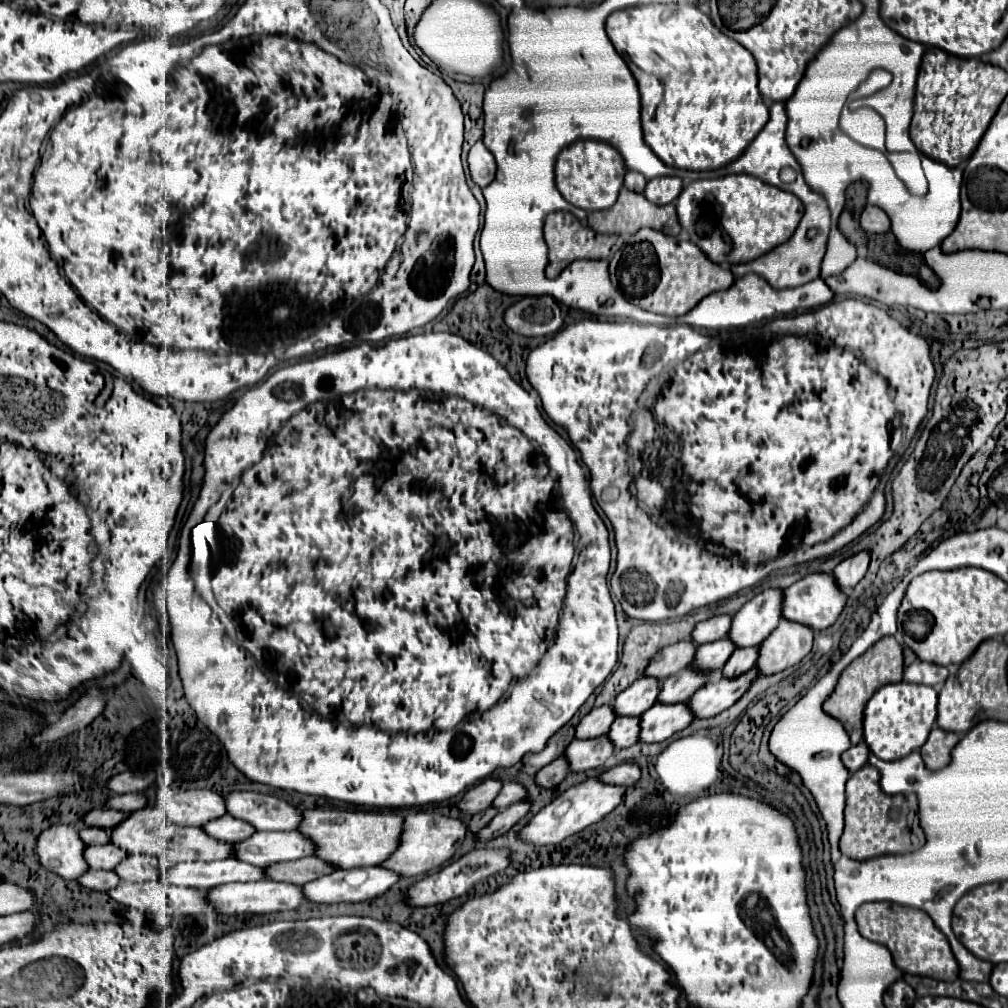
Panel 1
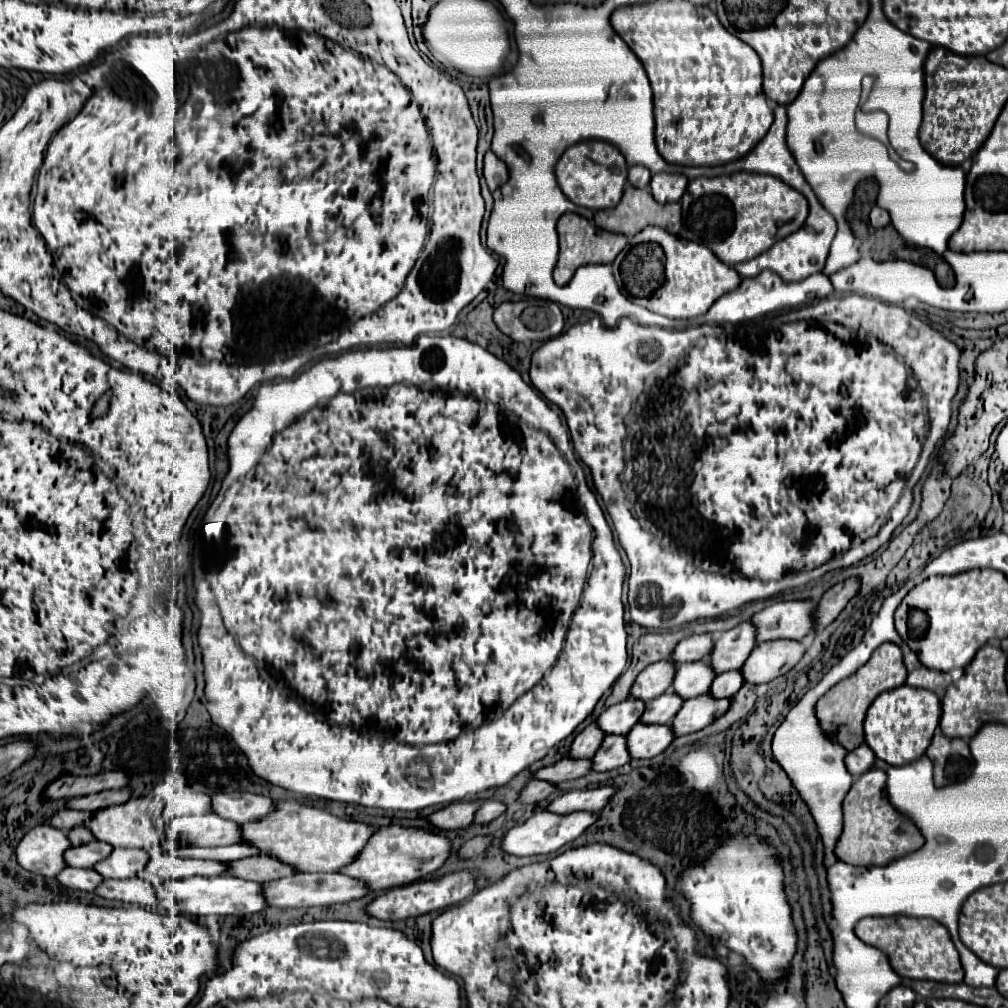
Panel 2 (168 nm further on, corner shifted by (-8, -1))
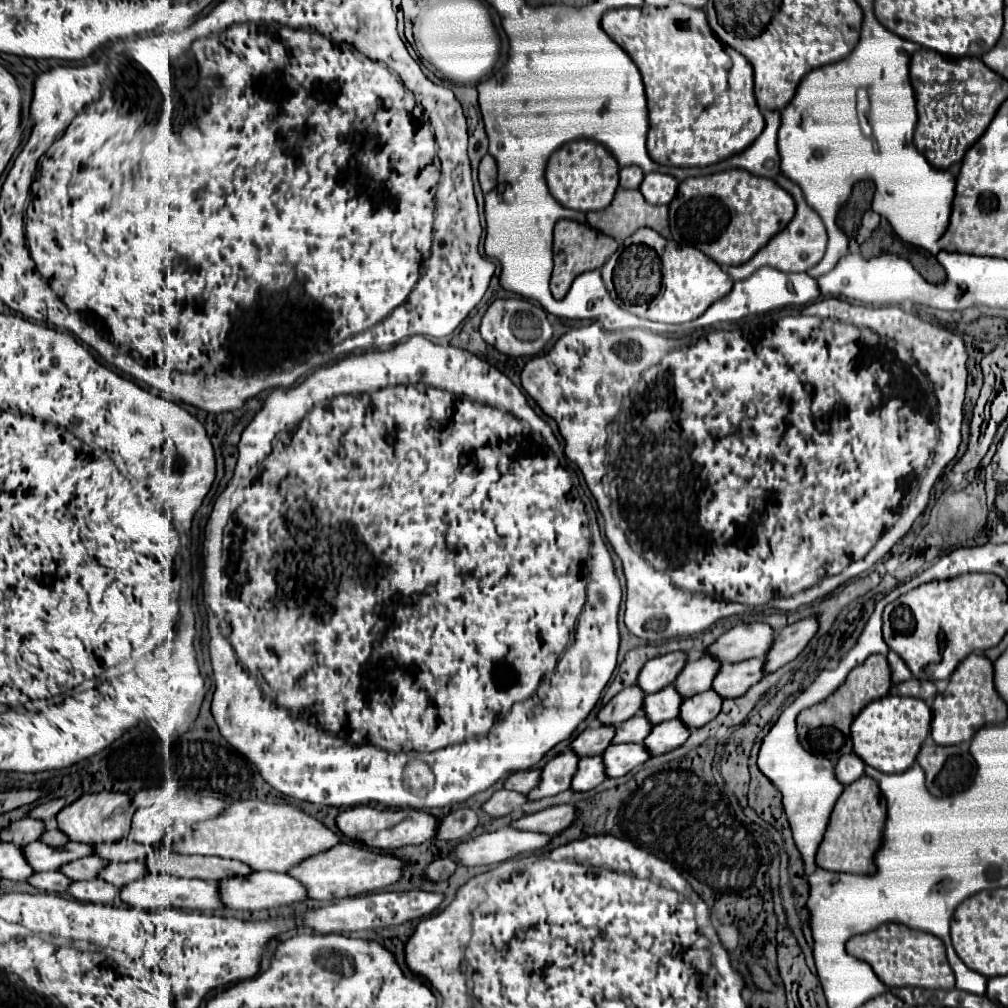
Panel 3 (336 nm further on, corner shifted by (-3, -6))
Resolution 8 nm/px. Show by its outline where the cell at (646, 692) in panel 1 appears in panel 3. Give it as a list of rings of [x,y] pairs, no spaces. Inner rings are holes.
[[[598,725],[598,727],[594,727],[594,729],[582,731],[582,733],[572,741],[570,747],[578,753],[578,757],[600,755],[600,753],[604,753],[604,749],[612,743],[614,735],[616,735],[616,727]]]

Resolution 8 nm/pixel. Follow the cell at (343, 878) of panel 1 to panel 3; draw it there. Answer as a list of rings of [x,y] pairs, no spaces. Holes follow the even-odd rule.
[[[256,871],[248,877],[234,877],[234,879],[224,879],[218,883],[220,895],[224,899],[224,905],[230,909],[238,911],[260,911],[260,909],[276,909],[280,905],[294,905],[300,901],[310,899],[308,889],[294,877],[290,875],[280,875],[280,873],[270,873],[270,871]]]

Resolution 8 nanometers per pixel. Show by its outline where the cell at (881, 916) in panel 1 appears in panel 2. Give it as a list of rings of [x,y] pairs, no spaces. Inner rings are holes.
[[[889,916],[889,918],[863,918],[855,926],[855,934],[869,946],[879,948],[887,958],[891,968],[903,978],[915,980],[935,980],[957,984],[963,982],[963,968],[959,954],[951,942],[945,926],[931,918],[909,918],[909,916]]]

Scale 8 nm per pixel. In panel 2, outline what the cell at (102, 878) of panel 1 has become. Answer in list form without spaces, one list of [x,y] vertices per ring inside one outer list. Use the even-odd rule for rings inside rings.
[[[65,868],[65,870],[61,870],[61,874],[57,874],[57,880],[65,888],[93,892],[99,886],[99,882],[103,882],[103,876],[89,868],[87,870],[85,868]]]

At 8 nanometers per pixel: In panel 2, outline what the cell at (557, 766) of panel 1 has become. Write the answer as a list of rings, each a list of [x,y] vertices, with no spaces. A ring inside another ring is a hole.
[[[529,780],[529,782],[523,786],[523,790],[519,792],[519,802],[523,802],[523,804],[541,802],[541,800],[545,800],[553,790],[555,790],[555,786],[549,784],[549,782]]]

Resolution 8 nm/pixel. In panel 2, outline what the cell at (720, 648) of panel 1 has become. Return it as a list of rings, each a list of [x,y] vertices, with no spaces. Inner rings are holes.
[[[703,660],[679,664],[677,676],[673,678],[673,692],[677,696],[681,696],[681,700],[697,698],[697,696],[709,692],[713,678],[715,678],[715,672]]]

